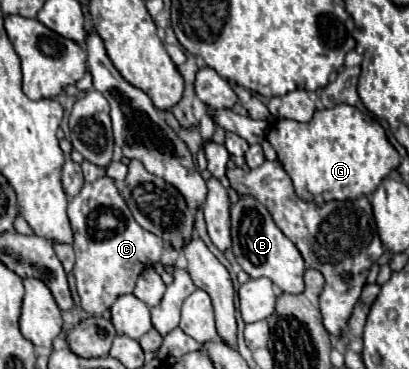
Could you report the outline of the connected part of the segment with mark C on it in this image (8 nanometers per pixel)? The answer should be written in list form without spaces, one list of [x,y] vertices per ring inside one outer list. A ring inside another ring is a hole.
[[[100,177],[94,183],[86,183],[82,193],[70,199],[68,217],[74,231],[74,277],[76,289],[80,295],[80,305],[84,311],[92,315],[106,313],[118,295],[126,295],[134,291],[134,283],[138,275],[156,263],[164,267],[172,267],[178,259],[180,251],[172,245],[166,245],[158,235],[142,229],[128,205],[124,203],[114,179]]]

